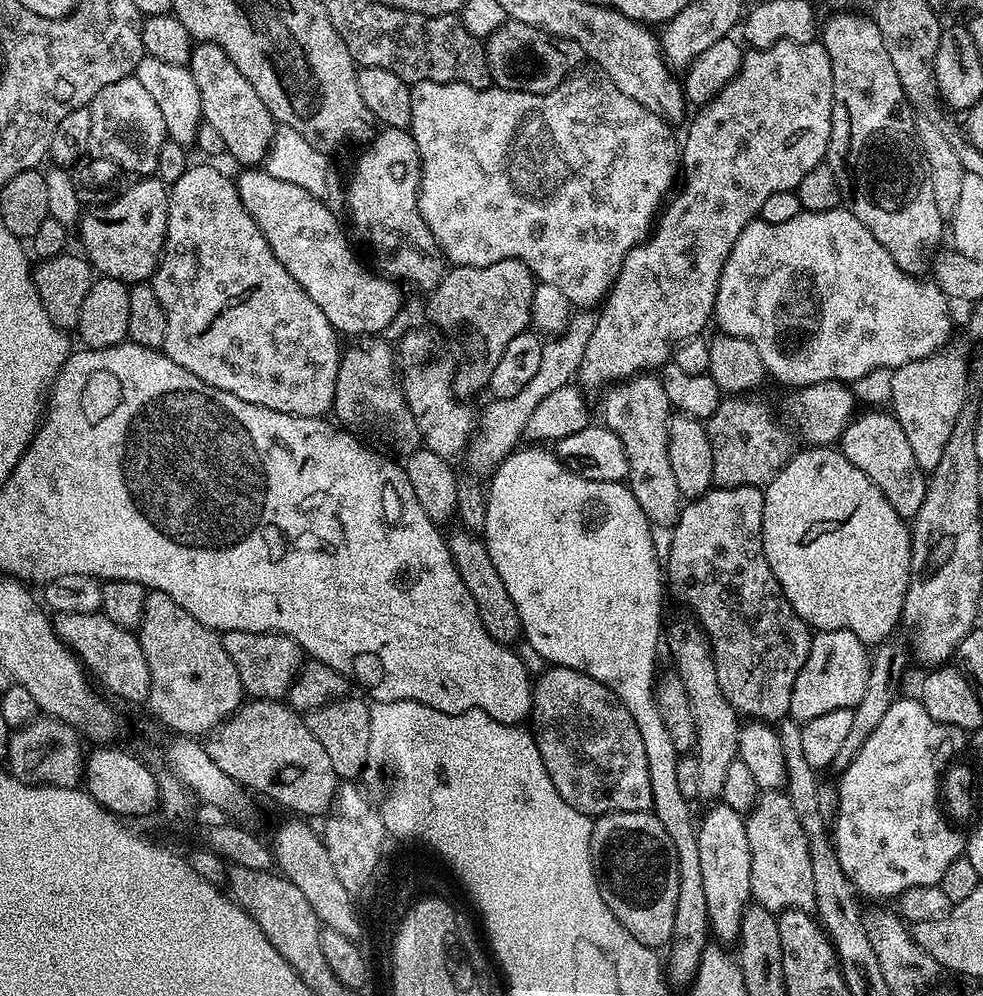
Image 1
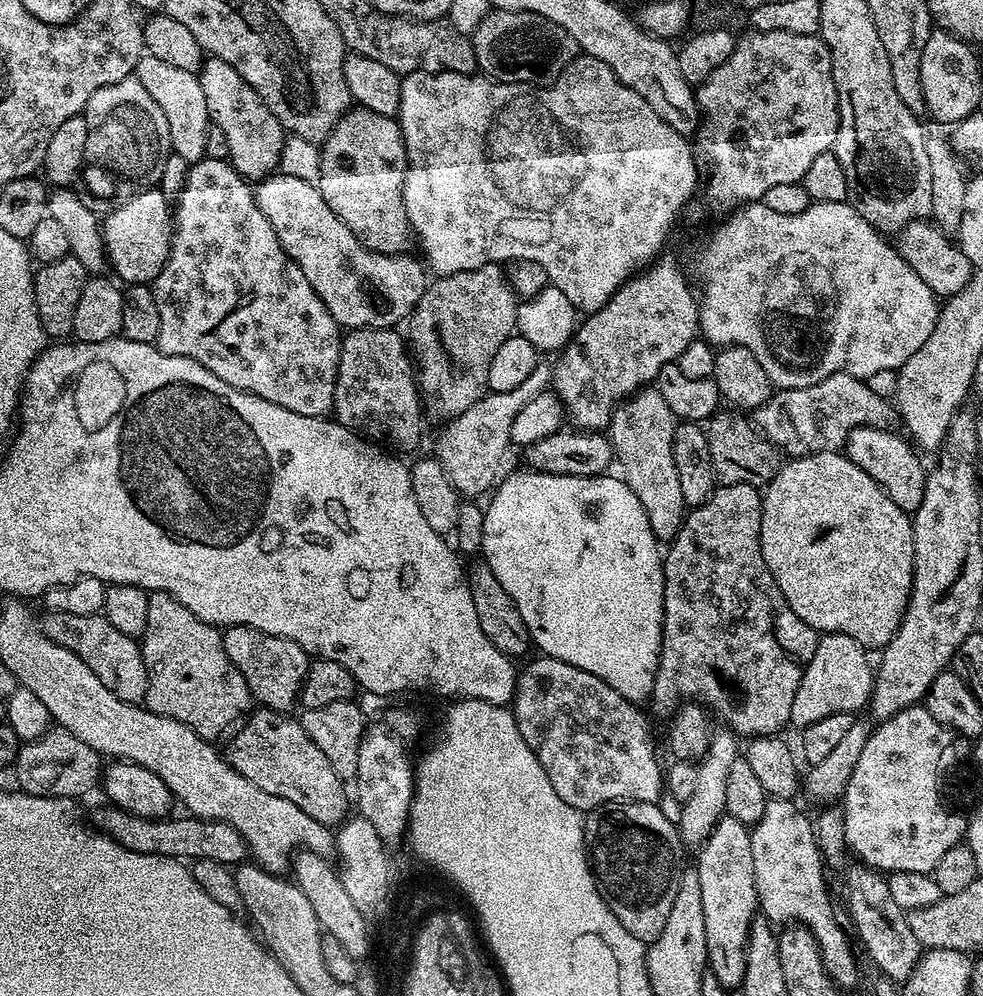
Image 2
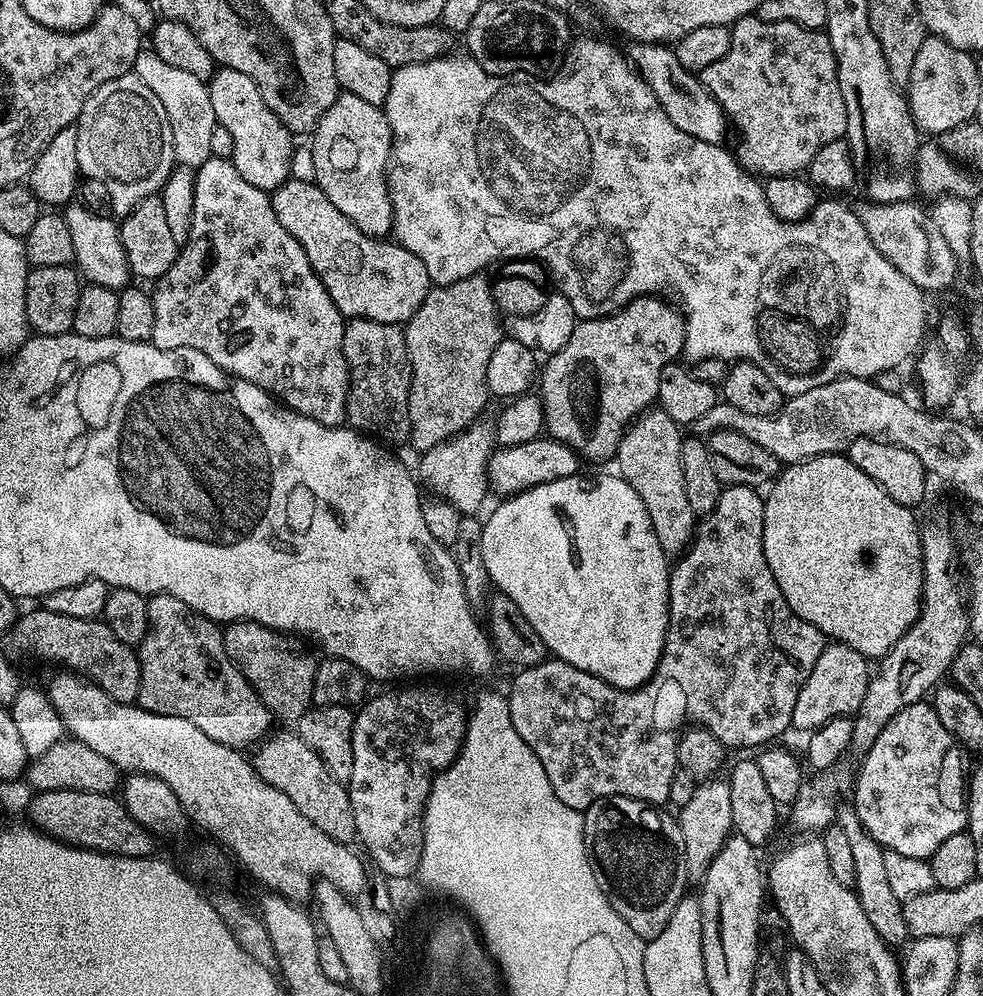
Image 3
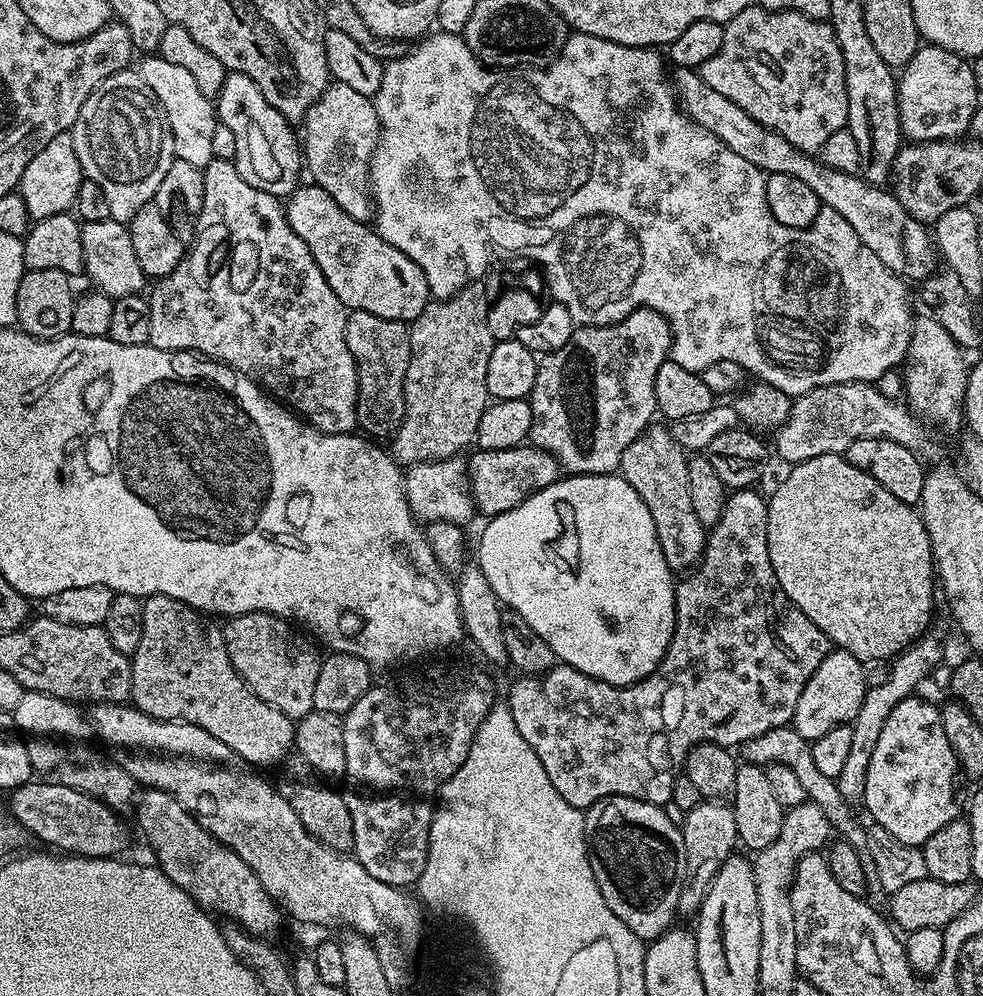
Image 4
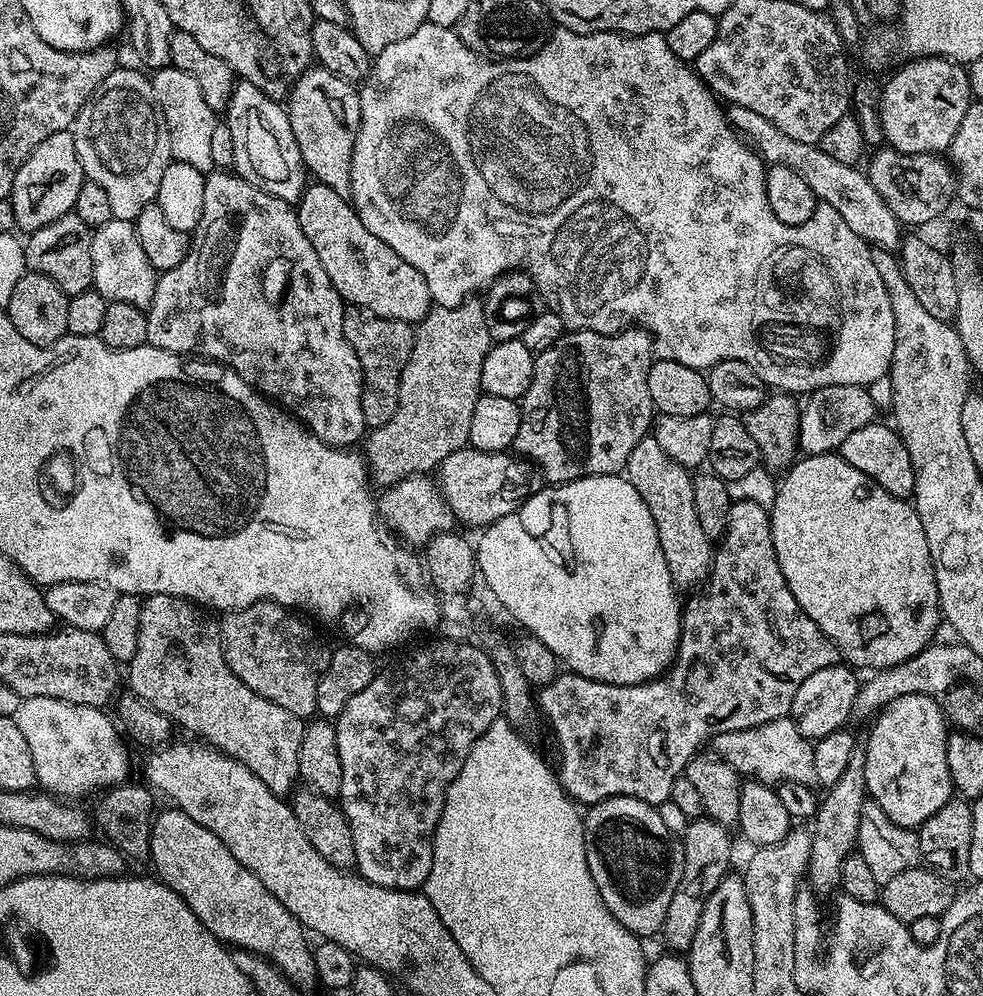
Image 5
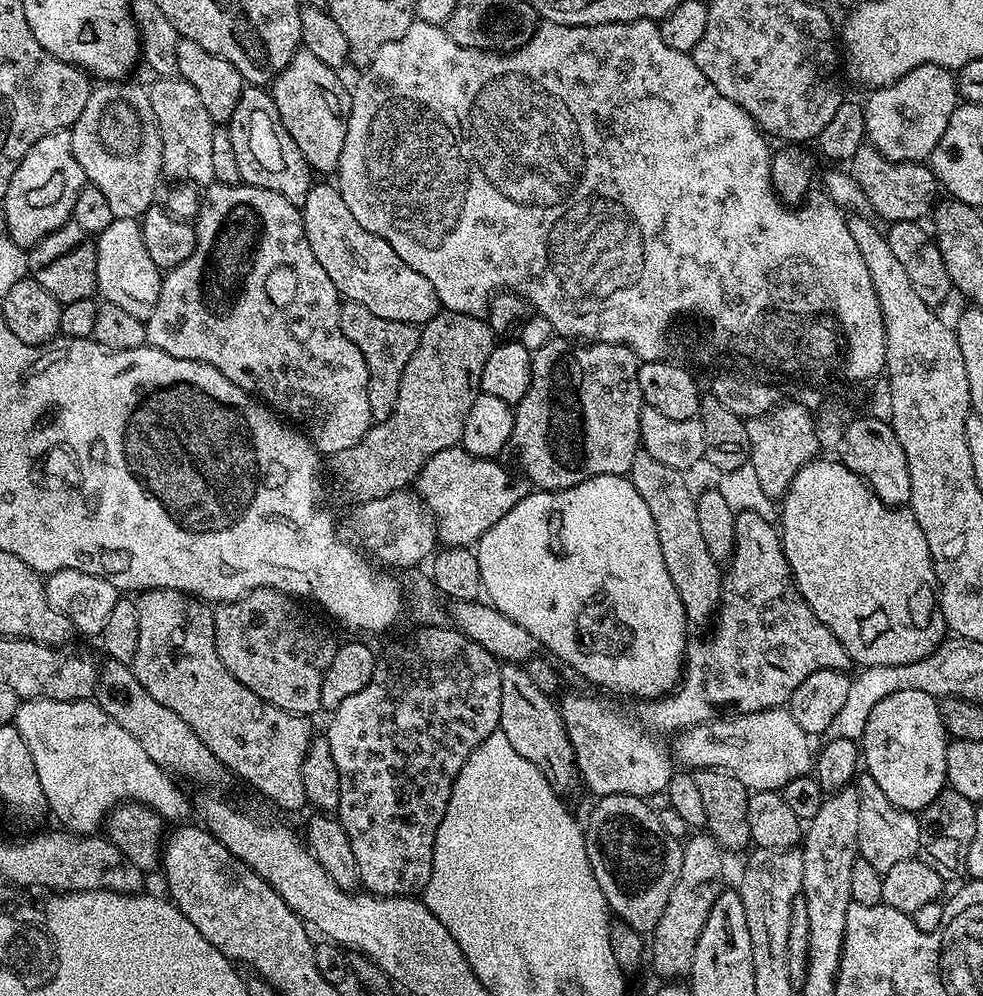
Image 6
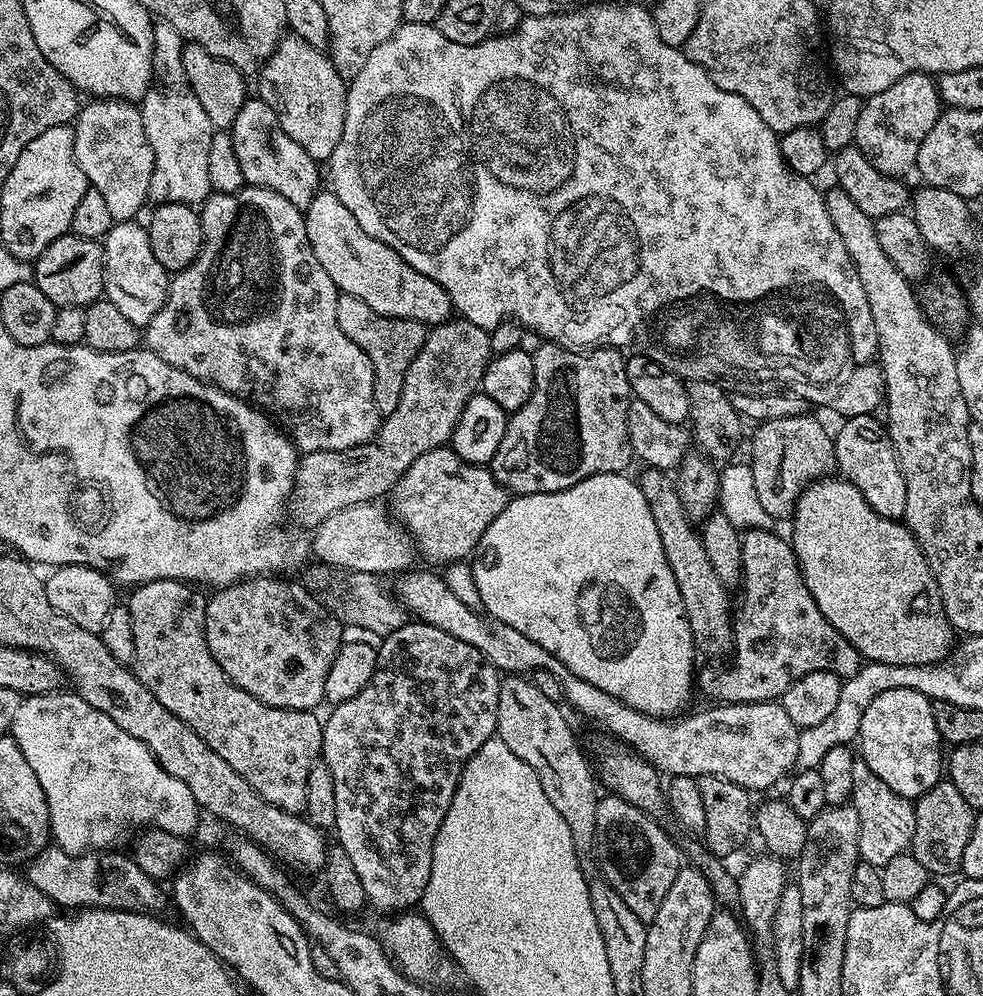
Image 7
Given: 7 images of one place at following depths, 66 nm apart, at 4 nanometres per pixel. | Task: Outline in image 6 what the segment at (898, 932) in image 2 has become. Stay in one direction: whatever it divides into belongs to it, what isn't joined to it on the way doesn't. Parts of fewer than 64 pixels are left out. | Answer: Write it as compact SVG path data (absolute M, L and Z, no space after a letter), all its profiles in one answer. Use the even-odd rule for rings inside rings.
M787 707L758 710L741 716L728 714L723 718L710 718L705 724L687 728L679 733L677 740L676 756L679 761L681 759L684 762L685 769L719 768L720 771L738 778L738 782L742 782L742 786L746 786L749 793L780 792L787 784L794 782L794 778L807 776L814 768L814 744L812 748L811 742L808 741L811 740L809 733L804 732L798 722L794 722Z

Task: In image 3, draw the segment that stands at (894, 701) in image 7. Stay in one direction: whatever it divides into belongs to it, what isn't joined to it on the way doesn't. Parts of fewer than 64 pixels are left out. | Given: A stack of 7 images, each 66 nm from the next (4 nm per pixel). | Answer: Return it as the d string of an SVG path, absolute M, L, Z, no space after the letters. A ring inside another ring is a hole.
M928 702L906 706L886 722L886 730L878 734L874 746L859 761L850 796L862 826L875 844L906 854L906 858L931 861L946 838L967 829L967 811L963 807L951 808L940 793L944 755L953 744L951 734Z

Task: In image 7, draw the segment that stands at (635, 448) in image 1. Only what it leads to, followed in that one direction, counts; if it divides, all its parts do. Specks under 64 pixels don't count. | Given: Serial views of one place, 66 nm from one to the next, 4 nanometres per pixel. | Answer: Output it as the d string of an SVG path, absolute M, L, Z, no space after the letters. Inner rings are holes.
M645 467L643 471L644 473L638 476L638 483L650 506L650 514L654 514L654 526L658 526L666 562L670 562L670 570L674 570L674 582L678 582L678 594L682 594L682 606L690 622L696 651L701 657L724 656L727 652L729 655L734 648L732 642L734 604L733 601L728 601L729 589L724 587L722 578L714 574L714 566L710 566L706 546L702 546L697 525L684 508L677 481L673 477L671 480L668 477L671 475L662 468Z

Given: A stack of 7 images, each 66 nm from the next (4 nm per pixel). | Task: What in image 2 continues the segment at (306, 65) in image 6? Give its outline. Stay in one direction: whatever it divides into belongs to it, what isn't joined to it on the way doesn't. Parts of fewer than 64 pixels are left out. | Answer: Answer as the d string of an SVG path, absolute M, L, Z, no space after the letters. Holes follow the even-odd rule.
M359 106L345 112L344 117L330 130L330 134L319 145L320 179L318 187L322 198L326 198L326 206L334 210L334 214L366 246L371 252L381 252L387 256L398 256L413 247L414 233L406 218L406 206L402 198L404 175L408 169L408 155L402 138L399 119L374 114Z

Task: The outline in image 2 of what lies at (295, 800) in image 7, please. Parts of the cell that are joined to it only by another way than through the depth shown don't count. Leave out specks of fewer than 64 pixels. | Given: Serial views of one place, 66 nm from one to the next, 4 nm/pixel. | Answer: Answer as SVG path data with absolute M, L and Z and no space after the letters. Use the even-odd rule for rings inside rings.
M152 592L148 601L148 625L142 637L148 675L143 707L190 726L203 740L215 741L219 732L227 733L253 707L246 678L230 662L217 625L202 622L202 618L190 614L182 602L165 592Z

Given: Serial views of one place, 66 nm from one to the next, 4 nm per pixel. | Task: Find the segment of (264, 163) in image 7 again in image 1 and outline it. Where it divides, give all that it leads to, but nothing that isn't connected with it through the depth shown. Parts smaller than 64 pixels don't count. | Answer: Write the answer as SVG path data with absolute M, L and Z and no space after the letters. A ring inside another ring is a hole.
M197 43L192 49L192 56L186 67L198 85L198 98L202 98L203 123L214 126L220 132L225 153L229 157L232 155L240 163L240 166L263 165L278 125L272 119L270 110L266 110L266 106L262 106L262 98L258 98L254 86L250 86L250 82L246 82L246 77L238 70L238 66L234 66L234 62L230 62L226 50L222 50L222 46Z

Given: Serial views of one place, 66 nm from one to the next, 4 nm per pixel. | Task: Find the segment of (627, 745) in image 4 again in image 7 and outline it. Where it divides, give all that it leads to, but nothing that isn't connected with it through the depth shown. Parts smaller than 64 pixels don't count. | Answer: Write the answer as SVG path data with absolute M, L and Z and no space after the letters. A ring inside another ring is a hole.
M750 528L743 533L742 536L742 566L744 567L744 579L740 582L738 595L740 595L740 604L735 605L734 615L732 618L732 642L734 645L734 657L736 656L736 664L732 664L729 668L704 668L701 667L698 672L698 688L709 696L709 701L719 702L721 704L753 704L754 702L766 702L767 700L776 702L783 697L784 692L798 678L802 678L811 672L832 672L841 678L847 678L858 674L858 670L862 666L862 657L858 650L854 650L854 646L850 646L850 642L846 642L846 638L842 638L842 634L838 634L838 630L834 630L834 626L830 626L830 622L826 622L826 618L822 614L822 610L818 610L818 606L814 602L814 598L810 594L810 590L806 586L804 576L800 573L800 564L796 560L796 555L792 549L791 543L787 539L784 540L780 536L775 536L775 531L766 528Z

